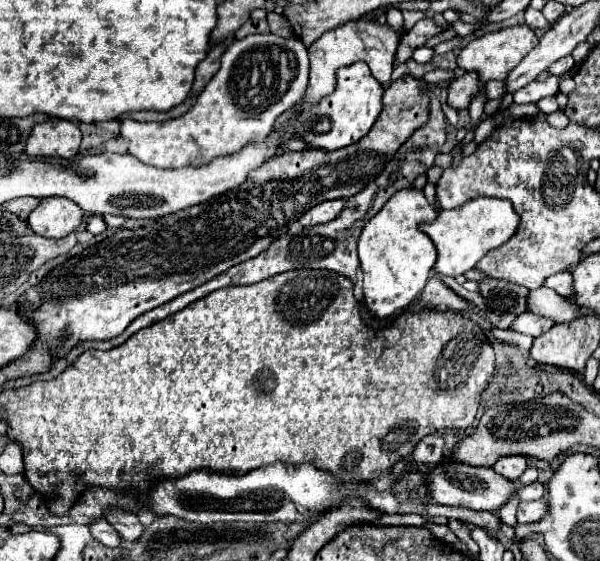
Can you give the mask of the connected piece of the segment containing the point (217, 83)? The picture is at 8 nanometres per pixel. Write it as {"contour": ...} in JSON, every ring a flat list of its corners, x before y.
{"contour":[[251,34,243,40,233,40,221,56,221,68,205,86,203,94,199,94,197,102,183,114,181,118,171,118,165,122,137,122,137,120,123,120,121,124,121,138,129,144,129,154,139,158,141,162,155,166,155,168,183,168,183,166,201,166,203,162,211,162,219,154,235,154,247,142,259,142,265,138,277,116,291,108,303,94,307,86,309,74,309,56,303,42,297,38,281,38,275,34]]}

